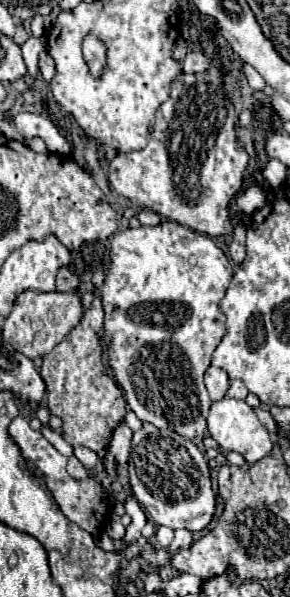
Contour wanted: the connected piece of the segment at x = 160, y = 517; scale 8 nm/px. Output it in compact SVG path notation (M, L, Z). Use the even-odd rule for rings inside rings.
M144 424L132 436L130 452L130 486L134 498L148 516L162 526L188 528L190 532L206 530L216 514L216 494L210 482L208 458L192 440L178 436L170 428Z

